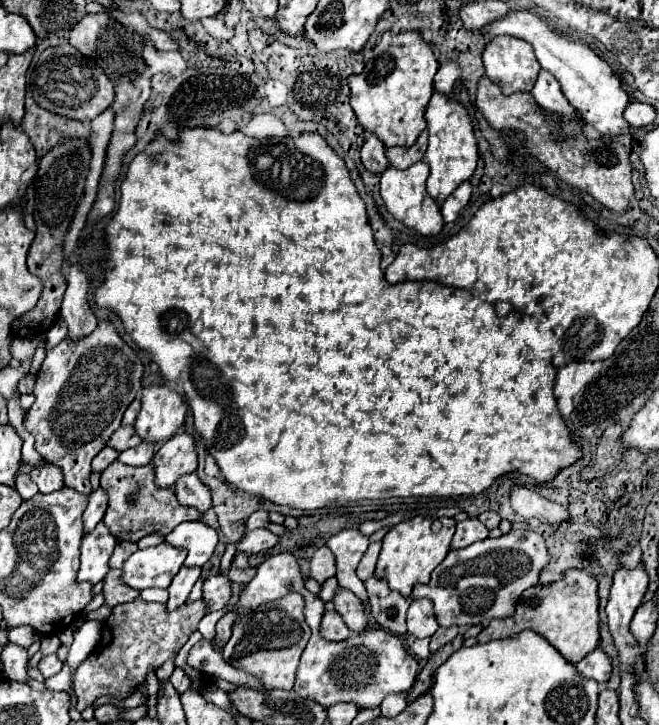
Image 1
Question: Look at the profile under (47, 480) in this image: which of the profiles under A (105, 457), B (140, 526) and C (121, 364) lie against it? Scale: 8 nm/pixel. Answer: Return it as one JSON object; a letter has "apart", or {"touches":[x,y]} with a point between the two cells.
{"A":"apart","B":"apart","C":{"touches":[61,470]}}

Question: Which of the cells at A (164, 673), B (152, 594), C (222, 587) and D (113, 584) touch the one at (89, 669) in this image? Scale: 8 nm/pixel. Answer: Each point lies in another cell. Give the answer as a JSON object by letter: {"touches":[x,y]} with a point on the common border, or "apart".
{"A":{"touches":[166,660]},"B":{"touches":[151,602]},"C":{"touches":[204,605]},"D":{"touches":[125,602]}}

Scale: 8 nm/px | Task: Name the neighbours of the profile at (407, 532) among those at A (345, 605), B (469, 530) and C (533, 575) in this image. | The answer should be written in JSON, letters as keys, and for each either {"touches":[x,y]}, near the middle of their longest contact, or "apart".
{"A":"apart","B":{"touches":[453,535]},"C":{"touches":[430,574]}}

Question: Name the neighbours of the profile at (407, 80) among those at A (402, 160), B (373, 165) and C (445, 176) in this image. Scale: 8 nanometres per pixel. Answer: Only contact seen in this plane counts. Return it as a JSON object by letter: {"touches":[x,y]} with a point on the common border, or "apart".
{"A":{"touches":[411,145]},"B":{"touches":[379,140]},"C":{"touches":[425,111]}}

